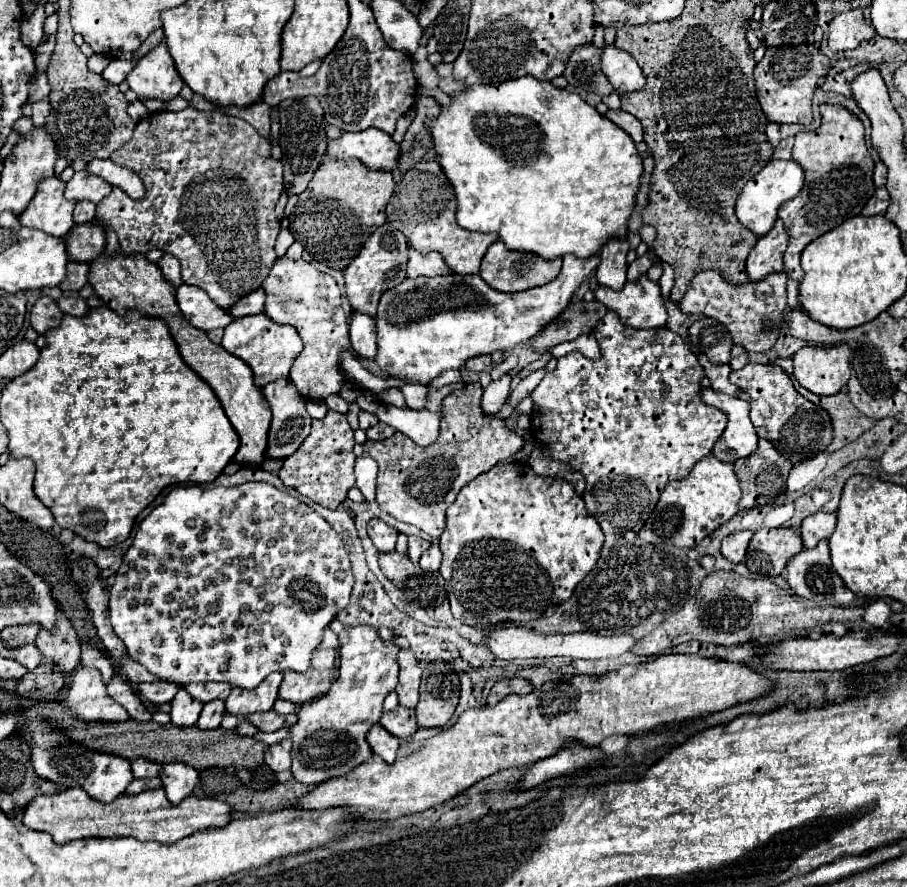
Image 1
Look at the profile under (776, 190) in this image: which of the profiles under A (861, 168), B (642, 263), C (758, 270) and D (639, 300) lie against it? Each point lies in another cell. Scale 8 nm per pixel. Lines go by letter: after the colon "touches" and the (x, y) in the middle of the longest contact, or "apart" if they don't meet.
A: touches (800, 189)
B: apart
C: touches (770, 229)
D: apart

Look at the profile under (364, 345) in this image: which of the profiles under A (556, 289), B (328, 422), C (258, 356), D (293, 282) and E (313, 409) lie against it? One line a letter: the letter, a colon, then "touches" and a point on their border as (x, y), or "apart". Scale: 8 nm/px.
A: touches (375, 338)
B: apart
C: apart
D: touches (349, 339)
E: apart

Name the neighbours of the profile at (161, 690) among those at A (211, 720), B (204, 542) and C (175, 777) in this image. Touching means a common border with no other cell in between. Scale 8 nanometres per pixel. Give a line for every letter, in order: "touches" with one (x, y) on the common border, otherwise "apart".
A: apart
B: touches (170, 681)
C: apart

